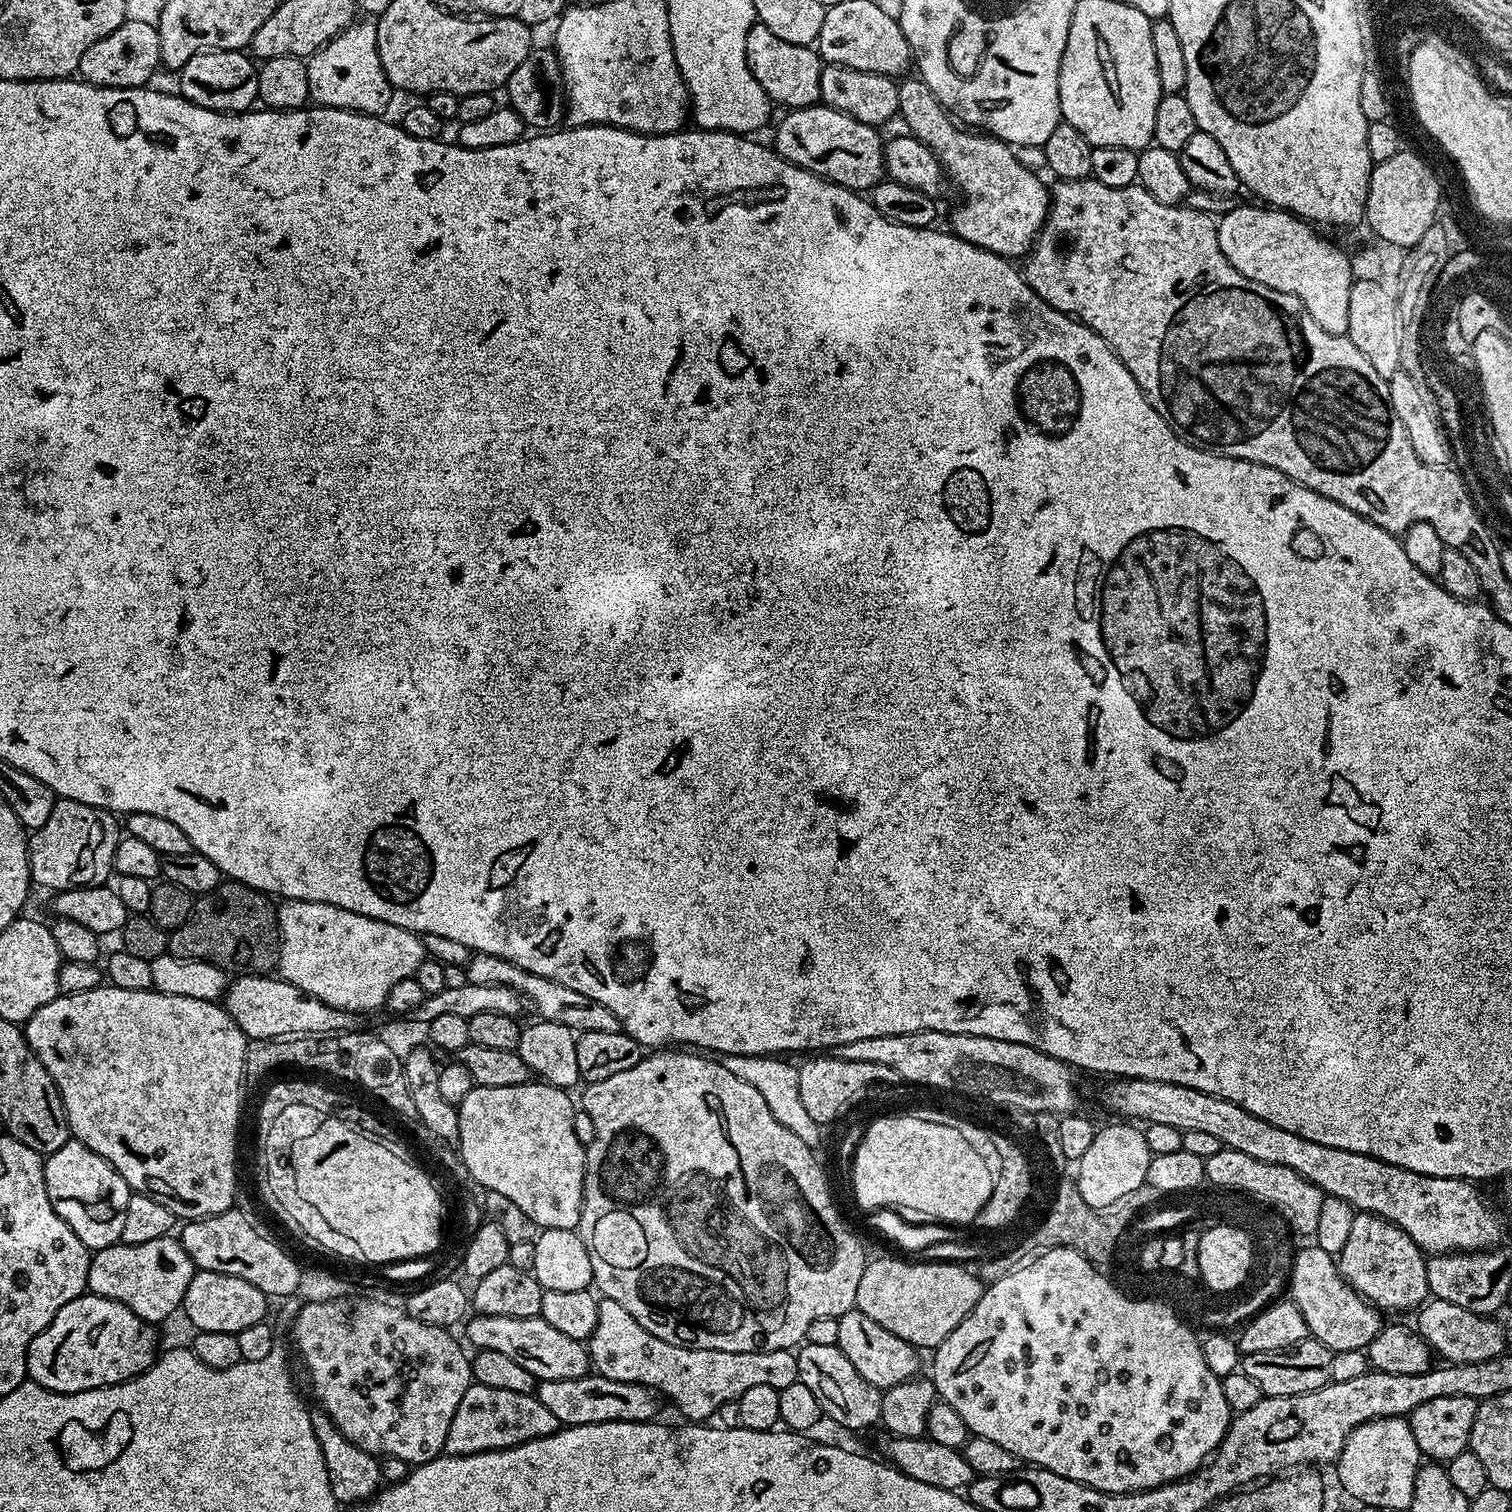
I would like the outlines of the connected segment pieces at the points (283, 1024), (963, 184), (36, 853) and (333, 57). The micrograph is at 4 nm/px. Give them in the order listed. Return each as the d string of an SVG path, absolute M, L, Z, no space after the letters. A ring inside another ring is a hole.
M237 975L227 985L222 997L232 1020L249 1040L279 1040L293 1036L331 1036L334 1032L350 1032L357 1027L357 1013L335 1008L283 978Z
M904 78L899 81L900 89L898 98L900 99L899 119L908 123L907 131L916 136L938 158L938 162L945 170L947 179L952 180L960 187L960 192L964 195L964 201L952 212L951 231L958 238L978 246L982 250L990 250L994 254L1005 258L1012 256L1027 257L1032 251L1032 245L1036 243L1036 237L1040 234L1040 227L1044 224L1044 219L1048 217L1048 205L1050 203L1049 185L1044 185L1018 157L1015 156L1013 145L1006 144L1002 140L996 139L991 134L981 134L976 130L965 130L958 126L947 108L944 108L934 98L930 86L919 78L908 80Z
M57 799L50 819L35 829L28 838L28 861L33 885L41 884L44 888L94 888L109 883L108 875L113 875L114 850L120 841L122 828L116 825L117 817L107 808L95 808L86 802L77 800Z
M357 19L345 32L307 57L308 95L319 107L341 108L351 112L365 112L368 116L383 117L392 100L394 89L382 70L378 58L376 25L370 19Z

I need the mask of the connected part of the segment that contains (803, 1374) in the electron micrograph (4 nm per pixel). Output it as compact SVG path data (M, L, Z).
M805 1343L796 1352L798 1362L798 1379L818 1398L818 1406L825 1417L844 1428L872 1428L881 1423L882 1392L875 1388L850 1363L850 1358L842 1354L836 1345L814 1346Z

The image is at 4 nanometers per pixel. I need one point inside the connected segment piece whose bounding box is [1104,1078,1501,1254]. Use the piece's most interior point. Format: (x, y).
(1440, 1215)

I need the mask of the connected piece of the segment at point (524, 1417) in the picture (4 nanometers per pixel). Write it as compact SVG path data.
M473 1382L458 1410L454 1410L454 1422L446 1430L444 1452L450 1456L469 1456L479 1452L497 1452L503 1448L513 1448L528 1440L537 1440L560 1431L561 1425L535 1394L527 1396L514 1390L497 1390L495 1386L482 1386Z

